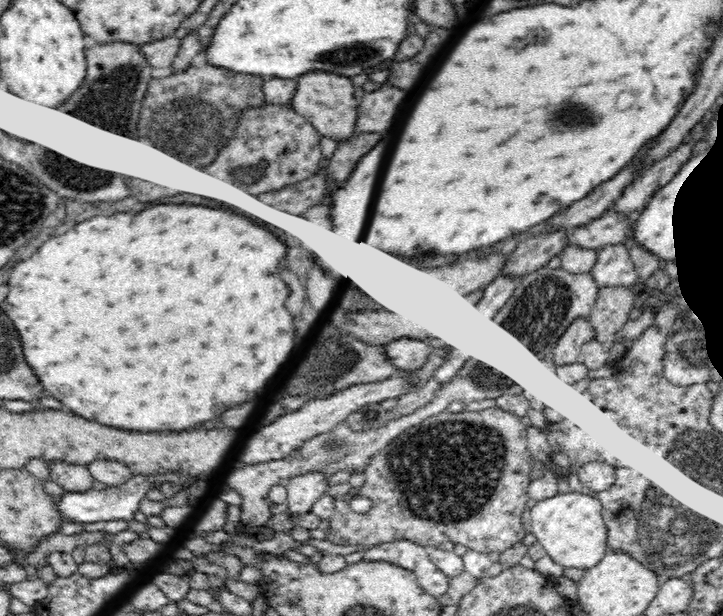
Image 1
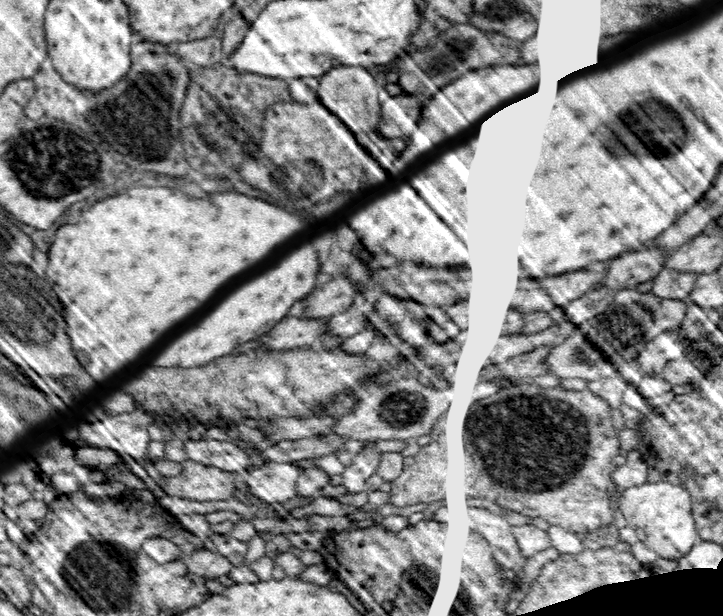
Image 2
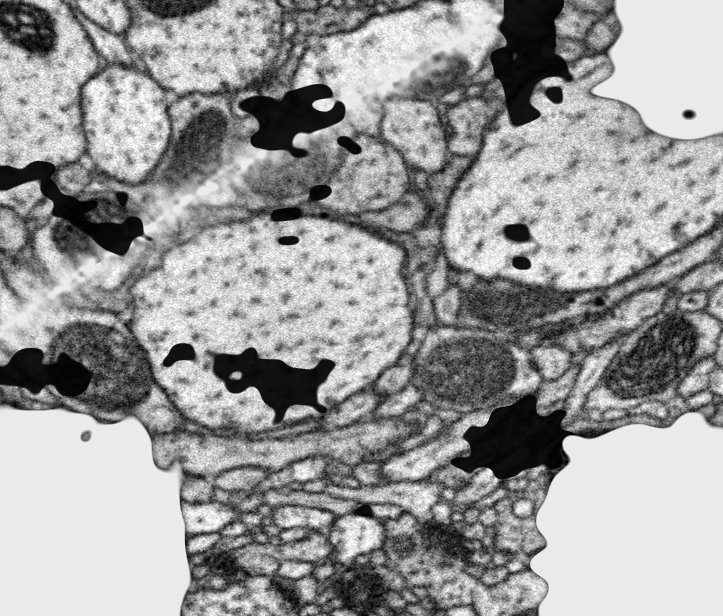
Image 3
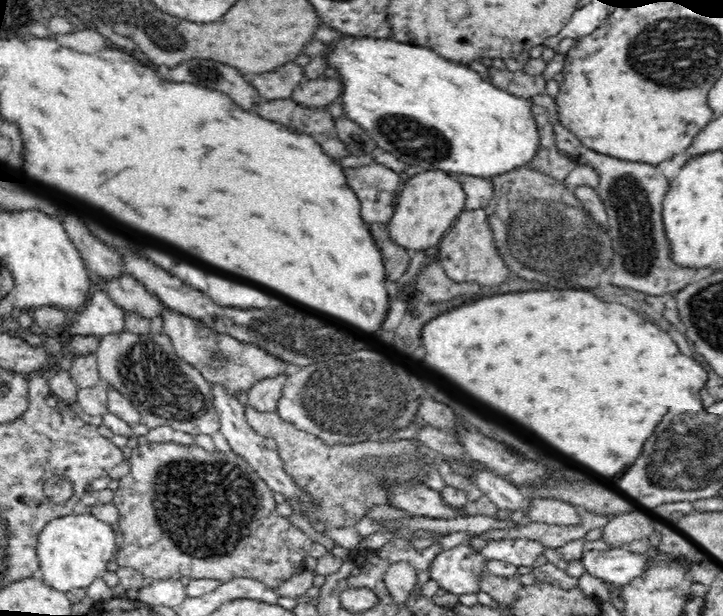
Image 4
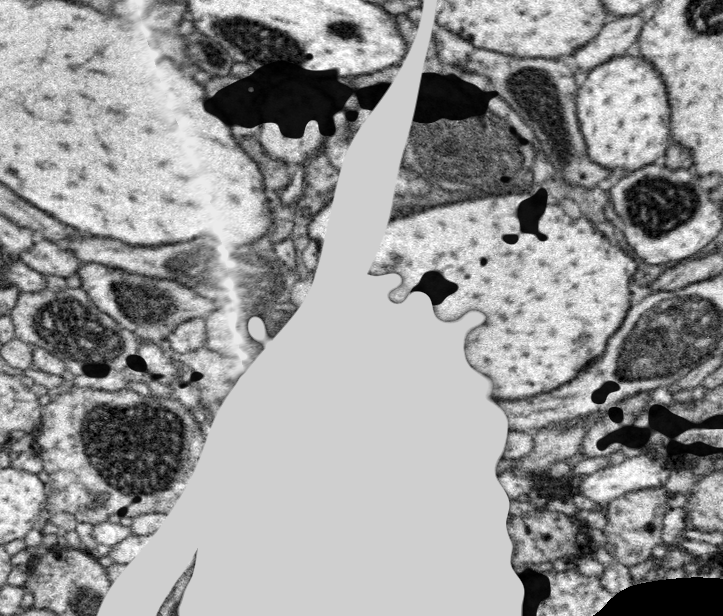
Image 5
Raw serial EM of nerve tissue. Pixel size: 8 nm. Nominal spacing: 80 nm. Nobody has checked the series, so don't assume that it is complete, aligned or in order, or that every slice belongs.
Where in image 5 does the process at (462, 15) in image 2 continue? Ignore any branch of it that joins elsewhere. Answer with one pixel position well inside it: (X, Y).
(160, 18)

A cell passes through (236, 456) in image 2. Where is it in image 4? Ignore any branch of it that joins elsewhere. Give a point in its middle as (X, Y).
(522, 552)

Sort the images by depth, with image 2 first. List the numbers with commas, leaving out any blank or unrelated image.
2, 1, 3, 4, 5

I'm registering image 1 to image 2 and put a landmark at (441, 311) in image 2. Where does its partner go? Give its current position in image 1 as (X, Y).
(380, 348)

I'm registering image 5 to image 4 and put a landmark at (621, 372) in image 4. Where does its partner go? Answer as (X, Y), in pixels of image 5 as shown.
(563, 271)

